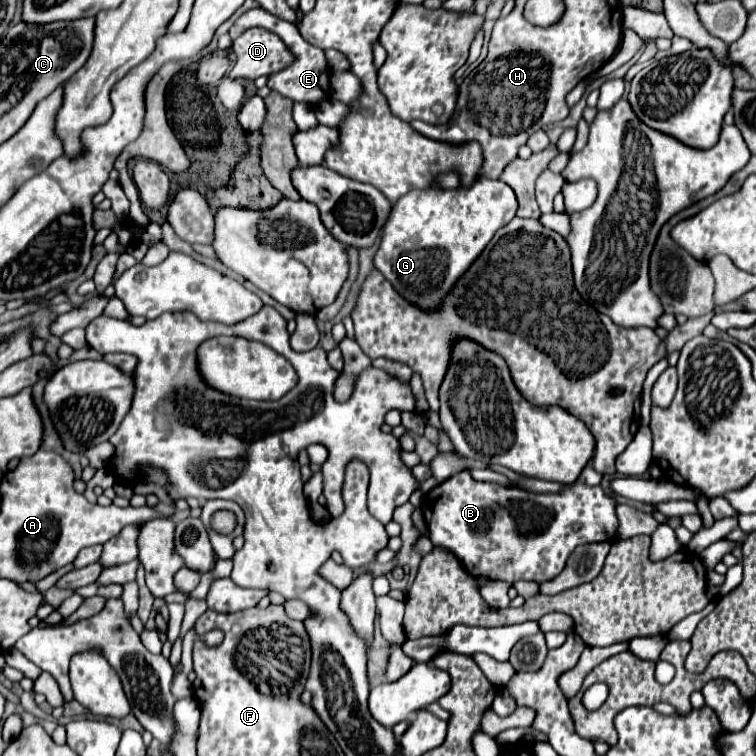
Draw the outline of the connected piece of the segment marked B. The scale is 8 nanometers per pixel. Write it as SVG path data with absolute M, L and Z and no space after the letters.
M467 469L439 483L425 495L423 517L427 521L431 543L455 553L455 557L473 577L489 575L491 579L501 579L507 583L521 579L535 583L551 581L563 571L571 551L575 551L577 545L611 539L615 541L617 529L615 501L607 497L599 485L587 487L576 483L555 495L531 495L529 491L505 489L494 482L475 481Z

